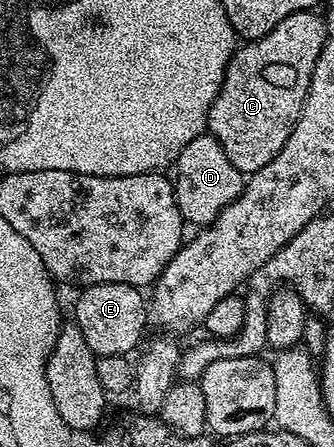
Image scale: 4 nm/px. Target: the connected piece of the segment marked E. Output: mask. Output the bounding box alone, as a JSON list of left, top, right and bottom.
[74,283,149,357]

